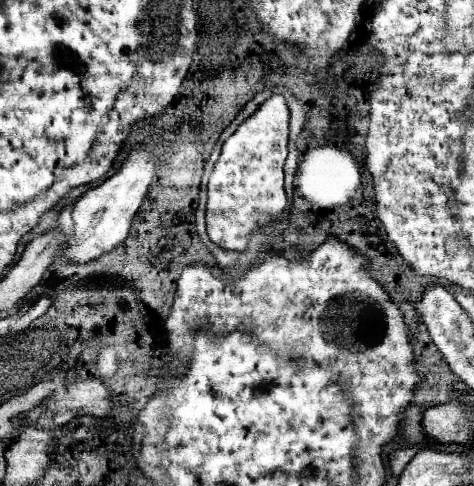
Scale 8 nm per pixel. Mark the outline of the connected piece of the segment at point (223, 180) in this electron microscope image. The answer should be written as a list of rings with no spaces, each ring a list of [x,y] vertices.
[[[282,96],[266,100],[238,130],[224,142],[222,154],[208,182],[206,228],[214,244],[244,252],[250,236],[281,217],[286,208],[284,160],[288,144],[288,108]]]

